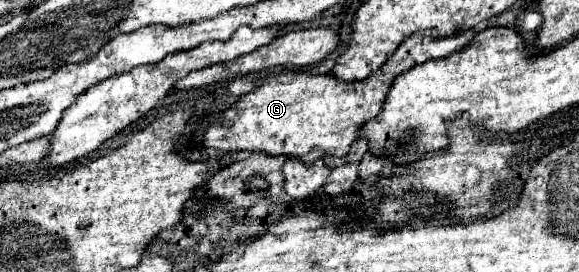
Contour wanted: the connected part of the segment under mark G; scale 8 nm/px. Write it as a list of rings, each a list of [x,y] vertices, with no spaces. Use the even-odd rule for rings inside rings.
[[[473,29],[445,39],[411,35],[381,65],[377,73],[353,83],[345,83],[329,75],[309,75],[307,71],[281,71],[277,75],[269,75],[251,93],[241,95],[233,107],[219,113],[219,119],[213,121],[205,131],[203,147],[221,149],[225,153],[251,151],[295,157],[305,165],[323,155],[347,155],[349,145],[359,139],[361,123],[373,119],[381,111],[381,103],[385,101],[389,83],[395,79],[395,75],[429,59],[451,55],[453,51],[465,47],[473,35]]]

